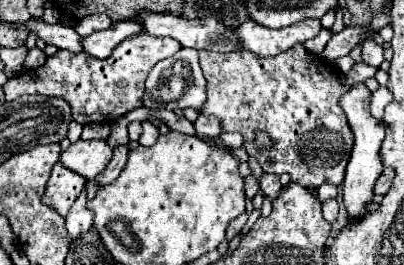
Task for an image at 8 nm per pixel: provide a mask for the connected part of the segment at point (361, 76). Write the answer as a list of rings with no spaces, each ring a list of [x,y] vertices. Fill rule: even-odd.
[[[357,63],[345,76],[340,76],[342,84],[352,86],[356,83],[364,83],[368,78],[374,77],[378,69],[366,65],[365,63]]]

